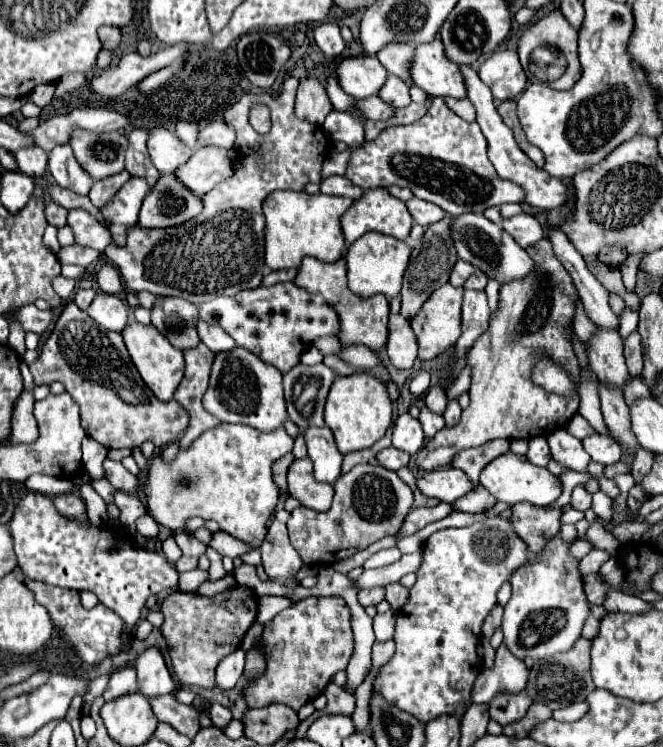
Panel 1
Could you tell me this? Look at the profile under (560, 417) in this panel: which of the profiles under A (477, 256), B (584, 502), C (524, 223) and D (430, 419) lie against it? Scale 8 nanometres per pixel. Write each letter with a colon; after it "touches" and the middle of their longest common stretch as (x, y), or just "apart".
A: touches (528, 275)
B: apart
C: touches (536, 243)
D: touches (436, 433)

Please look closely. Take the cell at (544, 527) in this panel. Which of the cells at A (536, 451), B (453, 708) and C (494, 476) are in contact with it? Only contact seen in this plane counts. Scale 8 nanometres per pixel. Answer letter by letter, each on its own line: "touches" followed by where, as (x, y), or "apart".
A: apart
B: touches (519, 537)
C: touches (530, 504)

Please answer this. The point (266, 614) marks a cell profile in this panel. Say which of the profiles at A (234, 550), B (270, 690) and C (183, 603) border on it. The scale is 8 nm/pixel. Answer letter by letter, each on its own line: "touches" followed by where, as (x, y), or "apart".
A: apart
B: touches (278, 613)
C: touches (257, 608)

